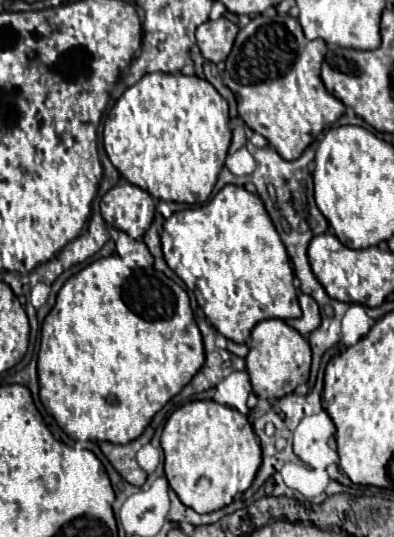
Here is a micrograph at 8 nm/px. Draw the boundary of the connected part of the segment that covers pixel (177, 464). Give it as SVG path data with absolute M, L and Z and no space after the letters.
M215 400L189 402L177 408L161 434L165 478L179 500L199 514L219 510L253 484L261 466L261 444L245 414Z

